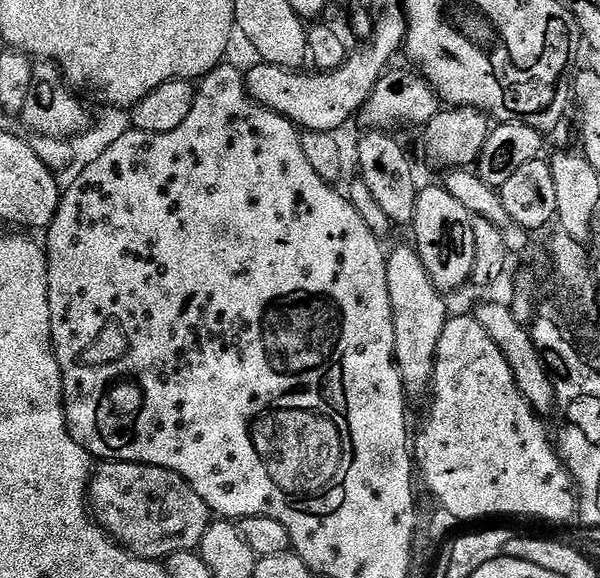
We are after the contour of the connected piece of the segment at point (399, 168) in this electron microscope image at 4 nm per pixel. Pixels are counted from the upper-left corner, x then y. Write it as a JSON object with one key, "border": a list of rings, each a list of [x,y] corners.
{"border":[[[368,131],[363,135],[365,137],[356,145],[356,153],[360,156],[359,180],[370,187],[370,192],[381,205],[382,211],[390,215],[393,226],[411,226],[421,186],[416,185],[416,173],[412,170],[412,161],[408,158],[403,143],[388,131]]]}

